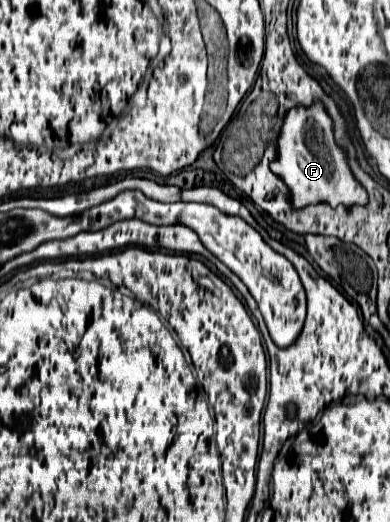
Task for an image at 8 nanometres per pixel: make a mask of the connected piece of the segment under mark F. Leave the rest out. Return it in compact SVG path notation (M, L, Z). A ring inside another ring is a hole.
M314 103L314 107L308 109L290 109L282 125L278 145L278 159L272 163L272 171L276 175L282 175L282 179L290 187L294 207L306 207L318 201L328 201L332 207L340 203L366 205L368 195L350 173L340 147L334 145L332 119L324 111L322 103Z

